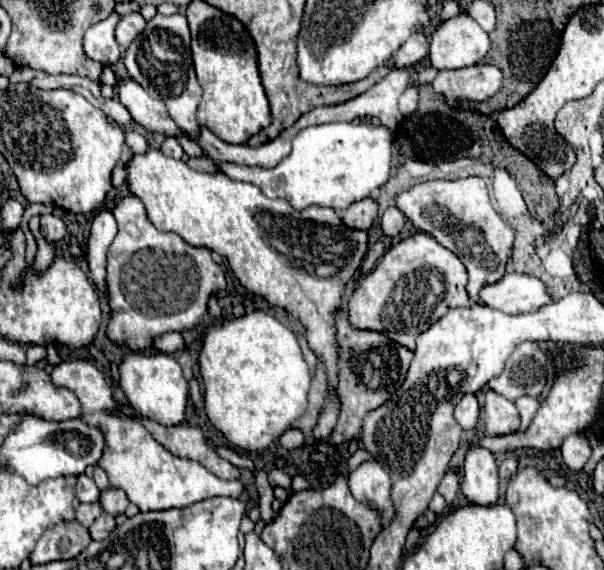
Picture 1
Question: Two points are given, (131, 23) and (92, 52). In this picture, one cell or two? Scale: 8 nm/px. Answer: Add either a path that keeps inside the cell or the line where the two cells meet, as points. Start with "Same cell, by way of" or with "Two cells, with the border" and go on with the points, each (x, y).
Two cells, with the border (121, 17), (115, 29), (115, 37), (123, 51)

